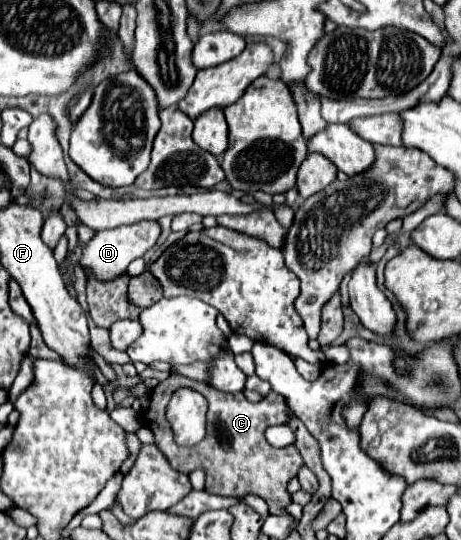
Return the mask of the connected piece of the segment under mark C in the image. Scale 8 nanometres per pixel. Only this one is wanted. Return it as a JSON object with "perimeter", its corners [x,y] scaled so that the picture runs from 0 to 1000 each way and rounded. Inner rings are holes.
{"perimeter":[[[371,691],[367,702],[349,706],[336,720],[328,720],[328,728],[323,728],[323,754],[310,765],[310,780],[332,798],[336,824],[345,828],[345,835],[358,843],[358,850],[367,854],[367,861],[375,869],[384,869],[393,876],[414,876],[423,869],[440,869],[445,872],[445,880],[449,880],[449,887],[445,887],[445,909],[466,913],[466,917],[505,917],[505,920],[562,917],[562,920],[570,920],[579,928],[588,954],[627,954],[618,946],[618,939],[631,931],[631,917],[623,909],[623,894],[627,894],[631,883],[644,880],[649,865],[657,861],[657,850],[653,850],[653,843],[649,843],[649,835],[640,828],[618,828],[618,831],[592,831],[592,828],[584,828],[584,820],[575,817],[575,806],[570,806],[584,787],[610,787],[610,783],[618,783],[618,776],[623,776],[618,757],[623,757],[618,739],[605,728],[597,728],[597,724],[588,724],[562,746],[544,746],[544,743],[531,739],[531,731],[523,724],[518,728],[484,728],[484,724],[471,724],[466,717],[458,717],[449,709],[436,709],[436,706],[423,706],[423,702]],[[371,717],[419,717],[423,724],[432,724],[453,743],[449,806],[423,828],[384,828],[380,817],[375,817],[371,791],[367,791],[367,783],[358,776],[358,754],[362,754],[367,739],[371,739]]]}

